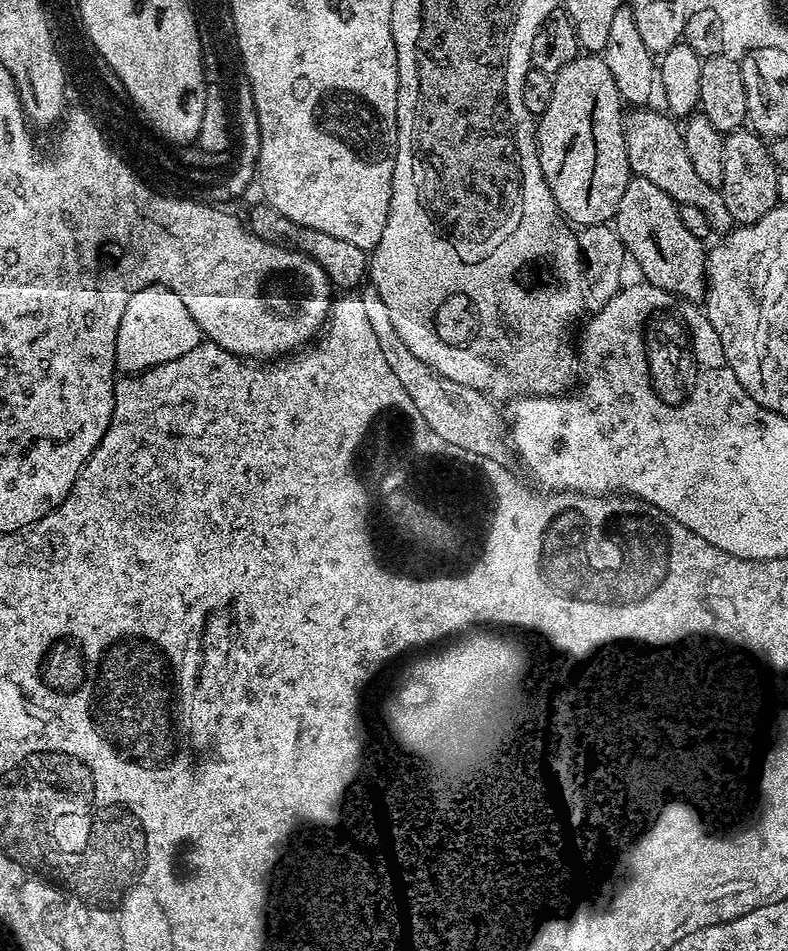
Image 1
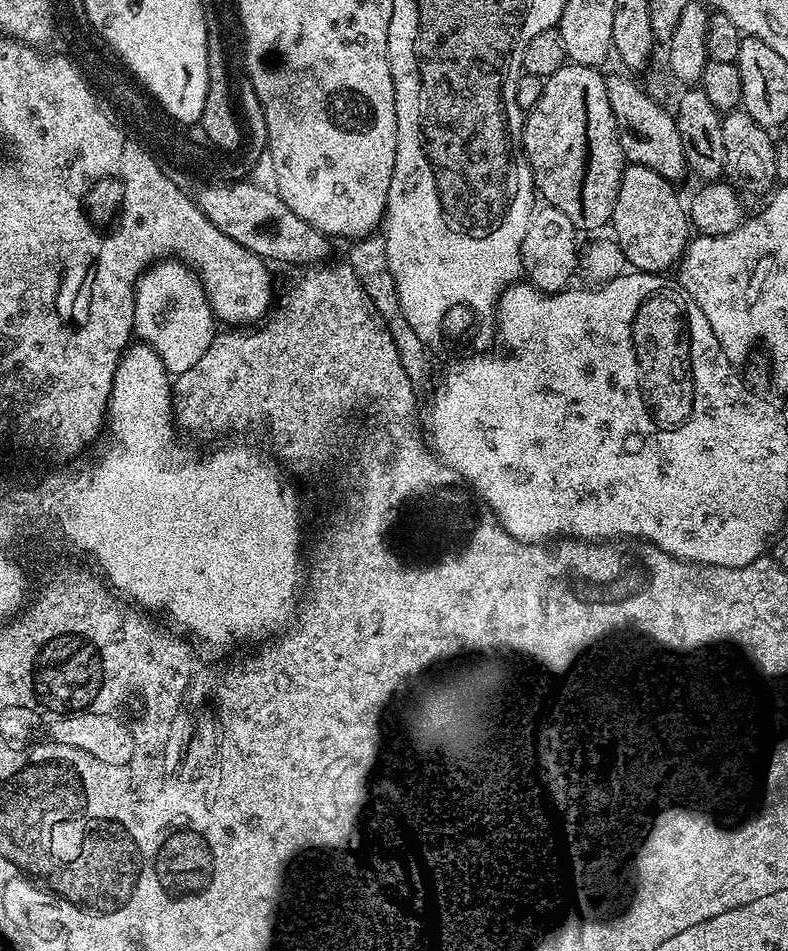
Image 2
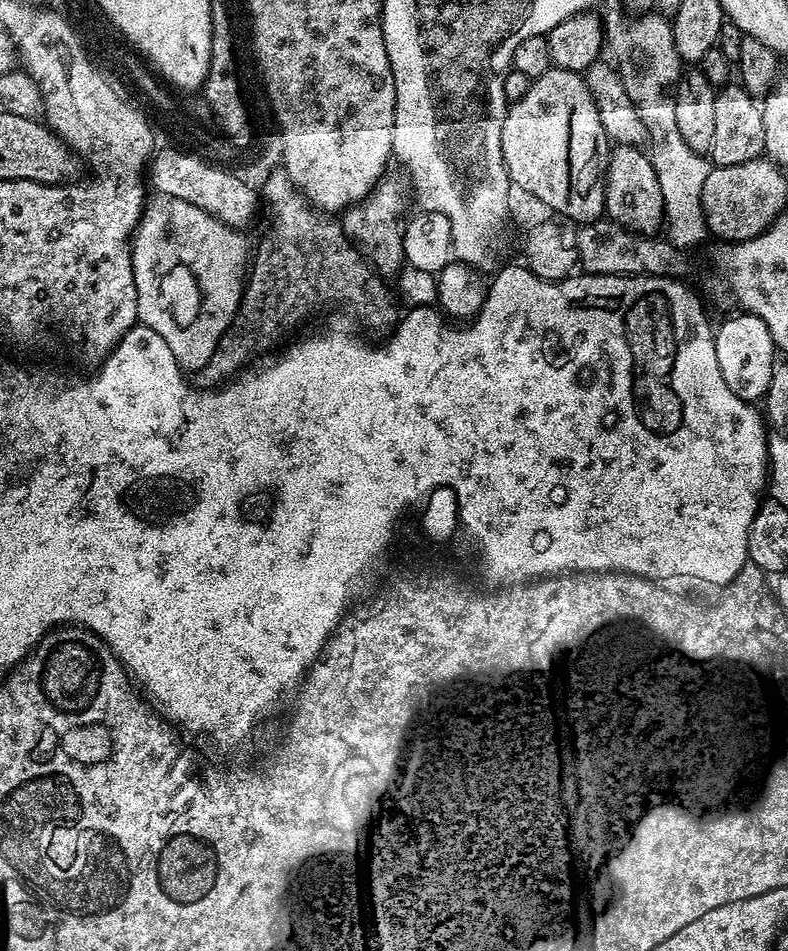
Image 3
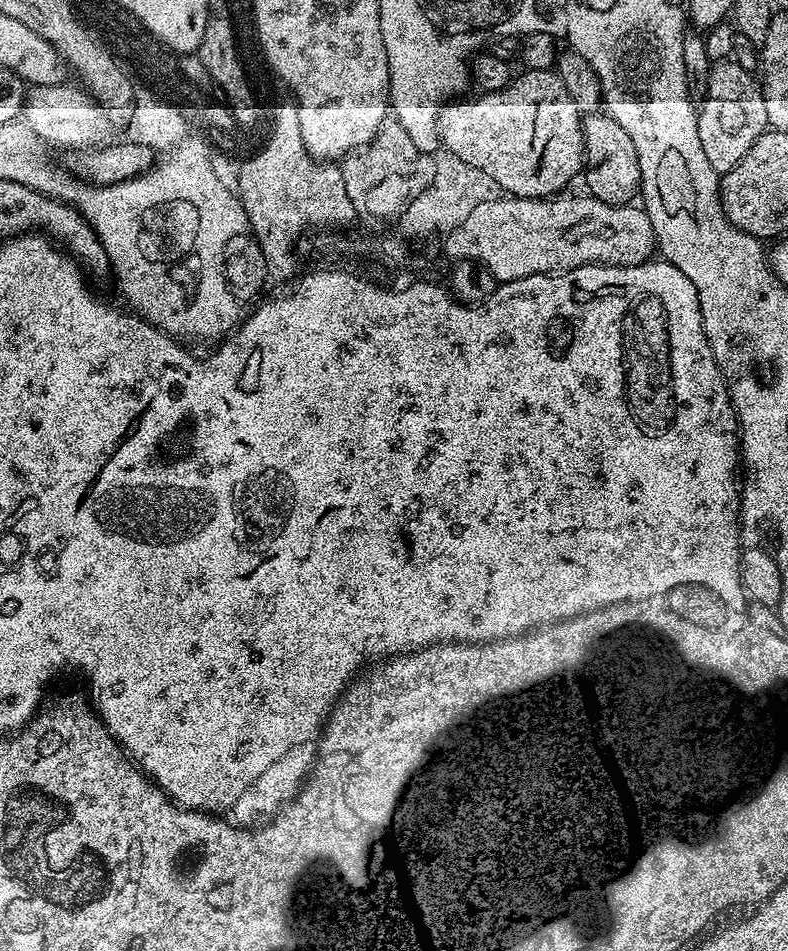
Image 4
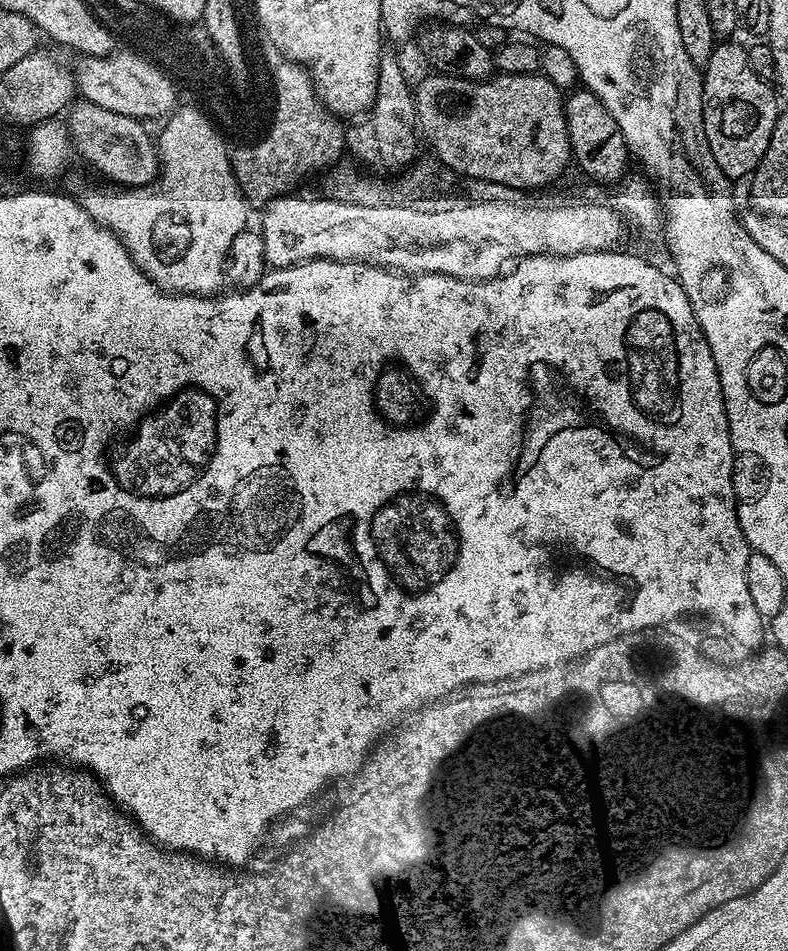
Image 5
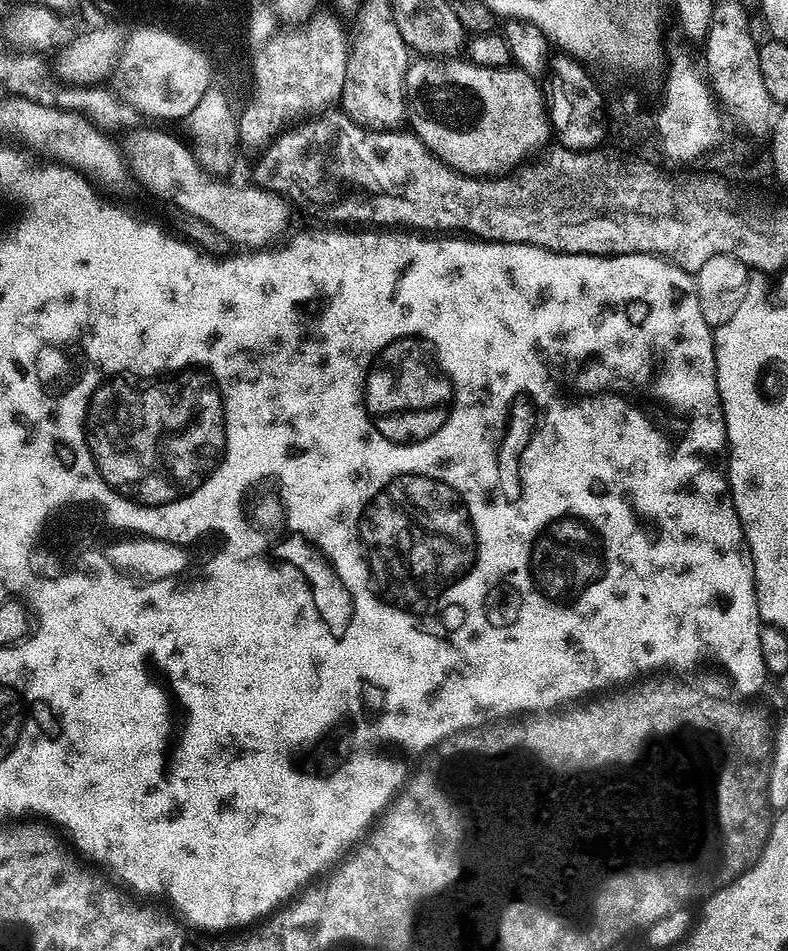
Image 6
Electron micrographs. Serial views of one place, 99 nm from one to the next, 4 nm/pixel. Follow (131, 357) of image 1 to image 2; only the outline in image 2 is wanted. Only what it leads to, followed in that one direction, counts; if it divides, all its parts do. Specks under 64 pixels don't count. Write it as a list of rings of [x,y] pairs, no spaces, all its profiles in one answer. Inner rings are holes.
[[[175,258],[151,265],[136,281],[130,324],[136,327],[140,335],[137,337],[162,358],[165,372],[173,377],[190,370],[190,366],[210,350],[218,331],[218,321],[204,292],[203,282],[187,264]]]

